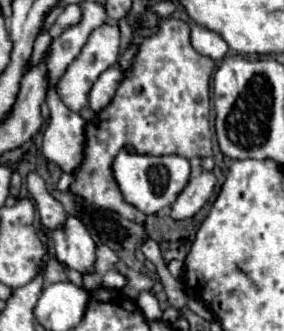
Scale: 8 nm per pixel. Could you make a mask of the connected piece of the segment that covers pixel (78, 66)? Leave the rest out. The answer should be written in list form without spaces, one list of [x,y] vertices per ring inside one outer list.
[[[103,23],[99,29],[95,29],[89,35],[87,45],[83,47],[81,55],[69,65],[69,69],[65,71],[65,75],[61,77],[61,83],[57,85],[57,91],[61,95],[61,101],[75,113],[79,113],[83,107],[87,107],[87,95],[93,87],[93,83],[97,81],[97,77],[113,67],[119,61],[119,25],[111,25],[111,23]]]

